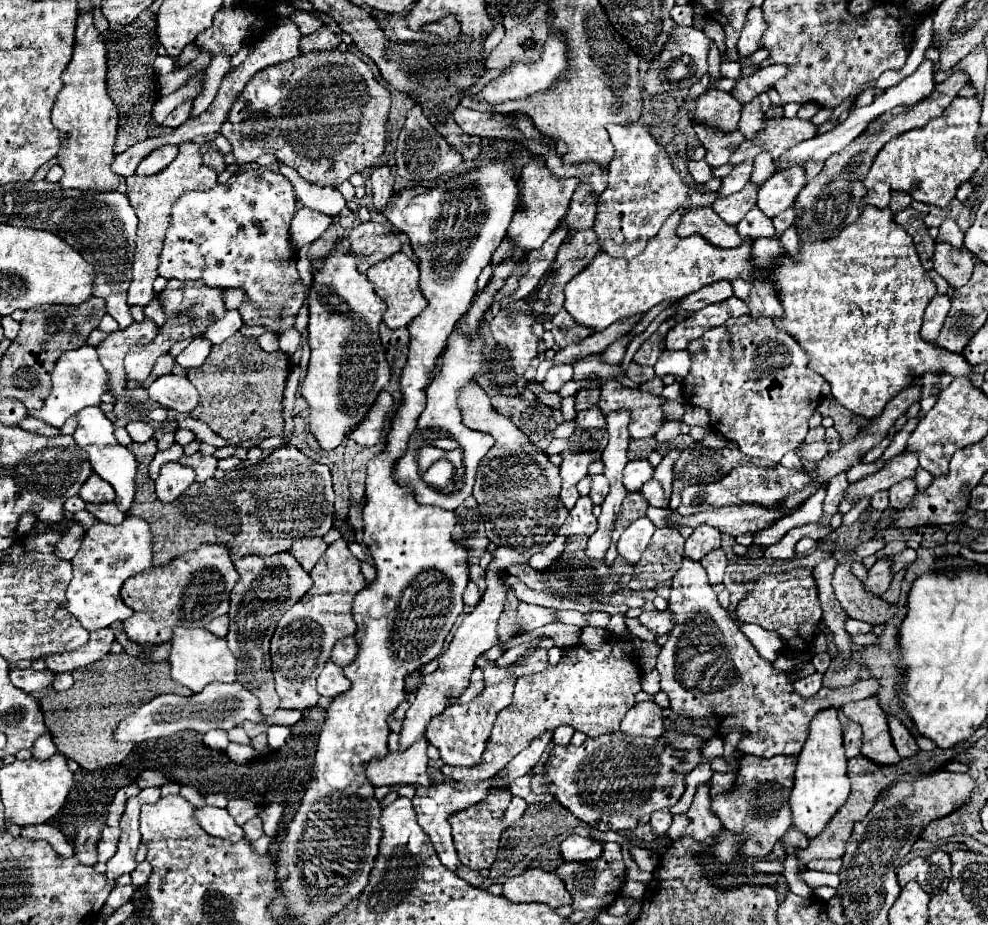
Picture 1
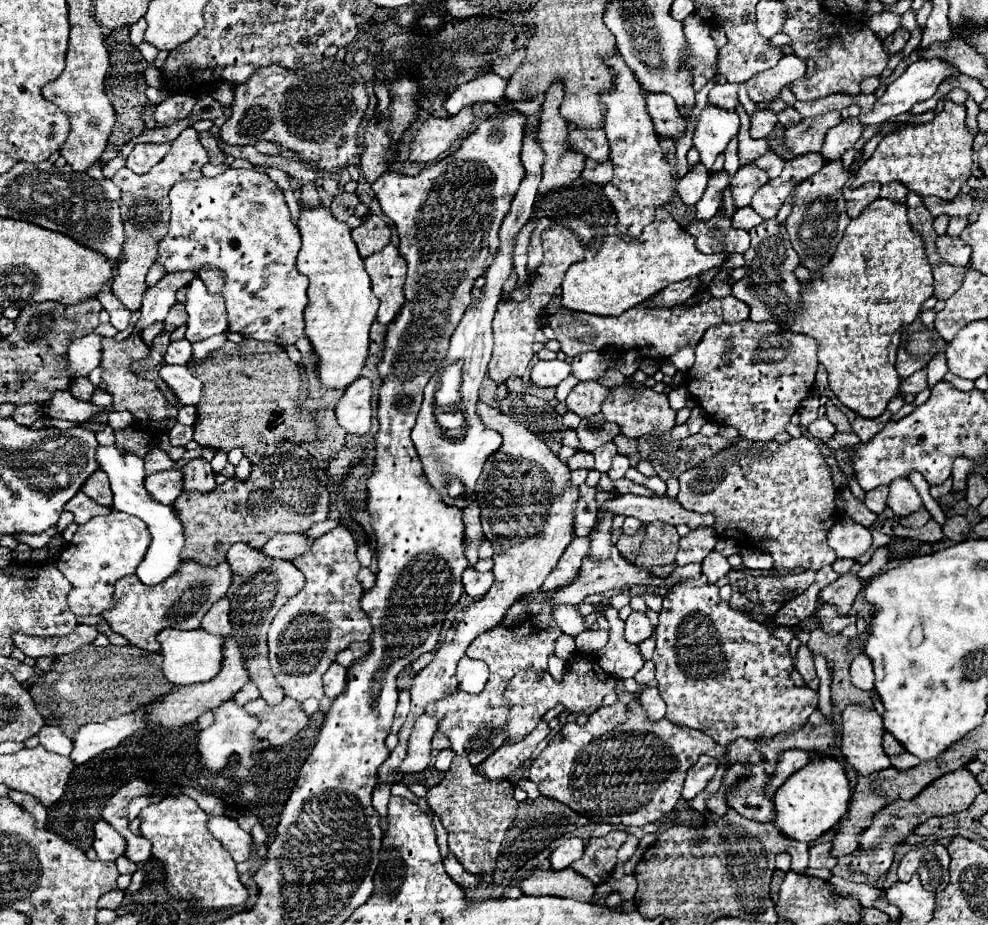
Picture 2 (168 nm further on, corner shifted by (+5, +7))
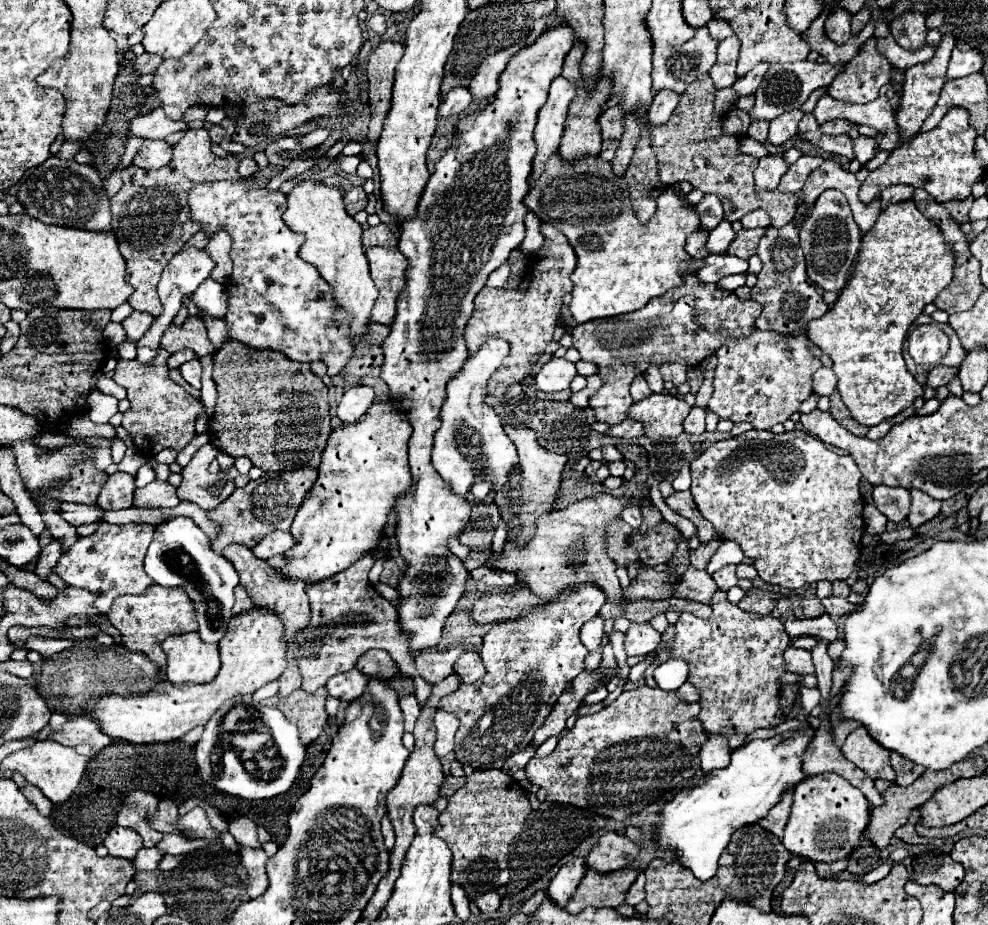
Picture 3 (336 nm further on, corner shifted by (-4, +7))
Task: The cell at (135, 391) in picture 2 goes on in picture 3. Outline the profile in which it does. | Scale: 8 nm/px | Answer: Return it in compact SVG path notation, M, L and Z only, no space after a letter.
M160 348L152 364L140 364L138 360L120 360L114 370L114 380L126 388L130 400L130 408L124 412L122 426L132 436L136 448L140 448L148 456L154 456L164 448L180 452L194 438L196 420L204 412L198 398L190 396L184 388L170 380L170 370L166 366L168 356L170 354Z

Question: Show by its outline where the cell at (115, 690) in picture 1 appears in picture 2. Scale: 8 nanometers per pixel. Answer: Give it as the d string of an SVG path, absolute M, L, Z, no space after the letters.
M95 644L83 646L71 656L59 656L55 658L51 672L43 674L31 688L31 696L39 708L39 714L45 718L47 724L55 724L63 730L67 738L73 740L73 734L89 722L103 722L105 718L119 716L123 712L133 712L135 708L141 708L143 704L153 702L159 696L165 696L173 690L173 684L163 676L161 672L161 654L159 652L141 652L137 646L105 646L99 648Z

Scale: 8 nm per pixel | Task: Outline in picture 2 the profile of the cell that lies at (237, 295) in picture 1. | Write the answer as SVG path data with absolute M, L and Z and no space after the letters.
M205 266L205 268L201 268L199 278L205 282L205 286L207 286L207 290L209 290L211 294L221 294L221 292L223 292L225 278L223 278L223 274L221 274L219 270Z

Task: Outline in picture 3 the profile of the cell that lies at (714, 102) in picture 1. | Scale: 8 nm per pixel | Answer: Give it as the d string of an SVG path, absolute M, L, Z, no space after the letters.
M758 64L756 68L752 68L746 76L738 78L736 84L734 84L734 90L740 94L740 96L746 96L746 94L752 94L756 92L756 88L760 86L766 70L770 68L770 64Z

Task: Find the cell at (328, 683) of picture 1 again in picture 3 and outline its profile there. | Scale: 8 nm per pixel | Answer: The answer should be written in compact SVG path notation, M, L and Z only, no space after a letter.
M352 668L352 672L344 672L344 674L336 674L326 682L328 694L332 698L338 698L340 702L356 702L358 698L364 696L366 686L368 686L370 676L364 676L362 672L358 672L356 668Z

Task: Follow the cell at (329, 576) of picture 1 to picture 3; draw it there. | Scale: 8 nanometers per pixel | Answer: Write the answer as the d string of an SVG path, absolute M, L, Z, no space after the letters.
M362 556L362 560L352 564L352 568L332 576L330 580L324 580L320 584L310 584L306 588L310 598L312 620L308 624L308 632L300 636L298 664L302 672L302 690L310 694L316 692L320 686L326 684L330 676L352 670L364 652L382 648L392 656L400 672L414 680L416 686L414 696L418 704L424 708L430 698L432 684L422 680L416 670L414 654L410 650L410 640L398 624L396 608L388 600L384 600L368 582L368 570L372 568L372 564L374 564L372 556Z

